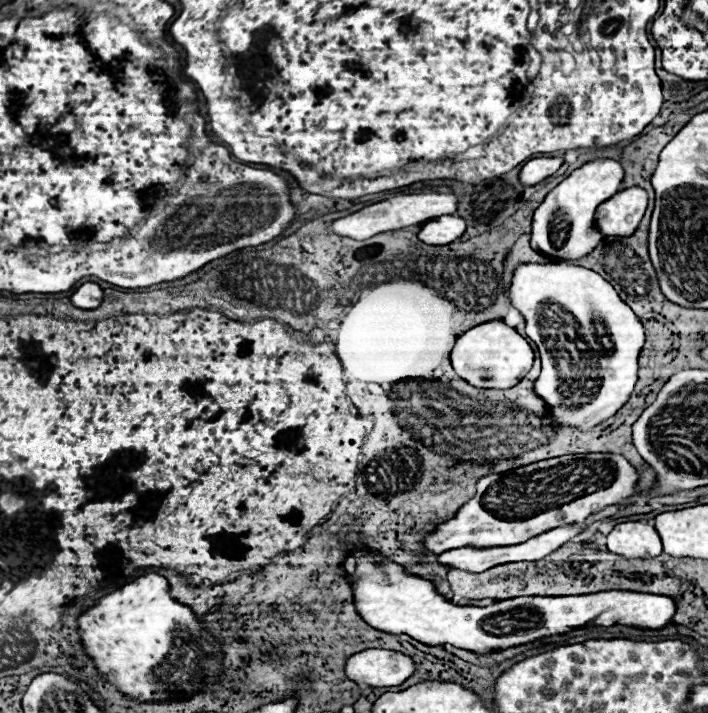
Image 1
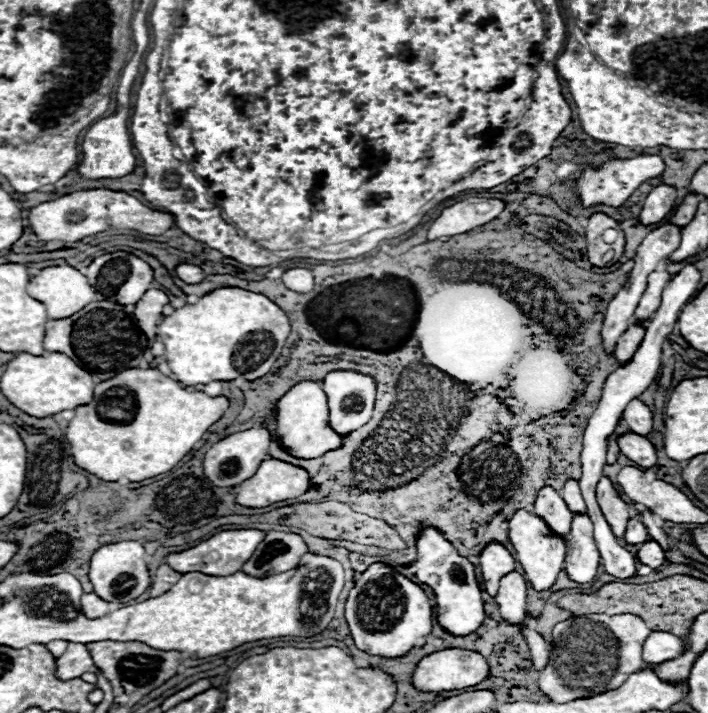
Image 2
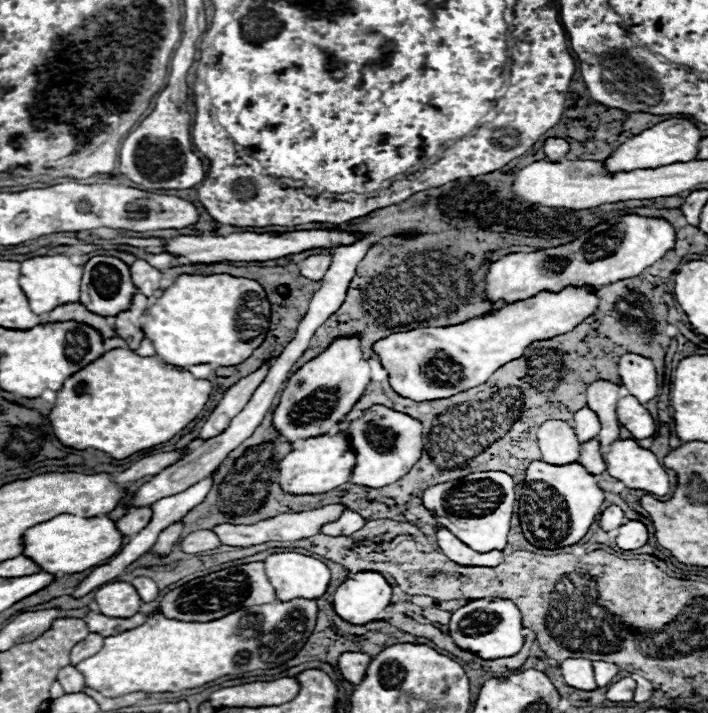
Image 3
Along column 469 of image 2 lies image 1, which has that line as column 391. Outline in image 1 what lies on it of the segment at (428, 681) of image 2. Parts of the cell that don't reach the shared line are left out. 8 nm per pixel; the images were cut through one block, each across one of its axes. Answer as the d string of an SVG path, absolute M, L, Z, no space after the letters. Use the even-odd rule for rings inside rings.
M368 648L346 660L346 676L372 688L400 686L408 676L412 676L412 672L414 662L400 652L392 652L392 656L388 656L388 650L376 652Z

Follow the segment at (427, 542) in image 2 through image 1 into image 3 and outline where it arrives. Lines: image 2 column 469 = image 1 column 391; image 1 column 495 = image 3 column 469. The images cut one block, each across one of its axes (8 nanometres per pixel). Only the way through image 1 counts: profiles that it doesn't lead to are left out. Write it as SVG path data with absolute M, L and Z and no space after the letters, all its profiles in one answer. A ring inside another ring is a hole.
M474 600L456 612L452 612L452 620L448 624L450 636L454 644L458 644L464 650L470 650L472 654L480 656L482 660L498 660L508 658L520 652L524 644L522 636L522 616L520 610L510 600Z

